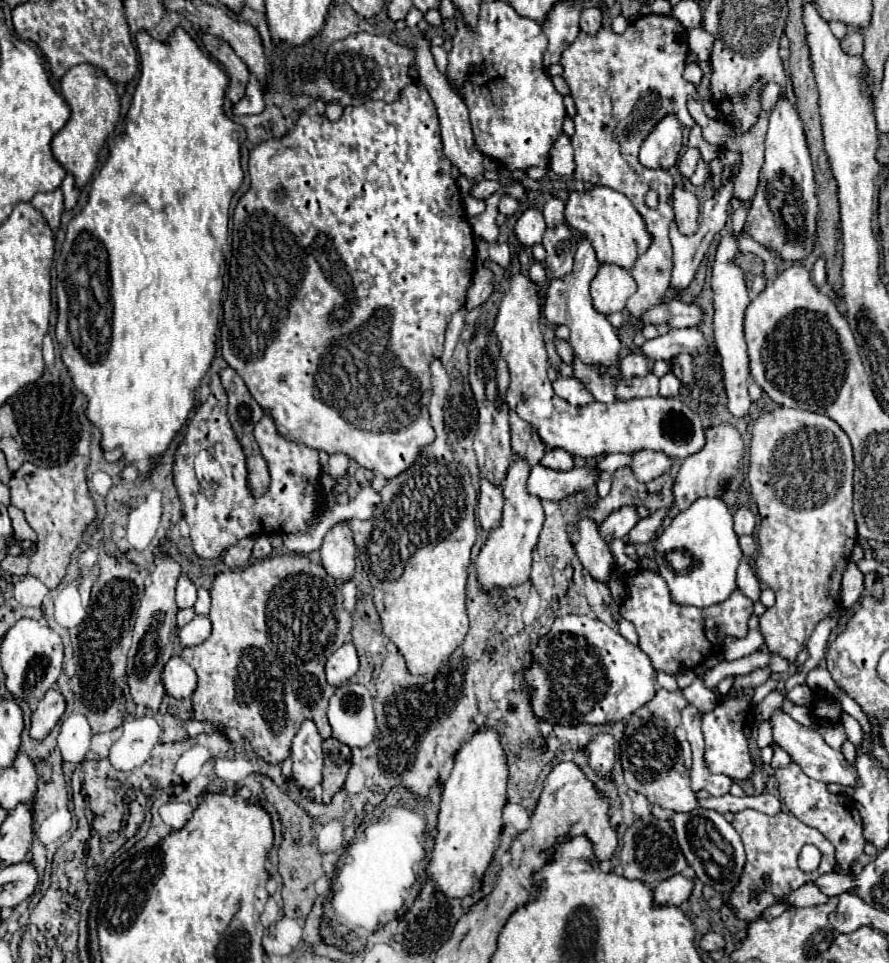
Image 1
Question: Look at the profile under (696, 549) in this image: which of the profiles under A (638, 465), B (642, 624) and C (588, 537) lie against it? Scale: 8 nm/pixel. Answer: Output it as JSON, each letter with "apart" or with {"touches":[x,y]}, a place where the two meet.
{"A":"apart","B":{"touches":[690,604]},"C":"apart"}

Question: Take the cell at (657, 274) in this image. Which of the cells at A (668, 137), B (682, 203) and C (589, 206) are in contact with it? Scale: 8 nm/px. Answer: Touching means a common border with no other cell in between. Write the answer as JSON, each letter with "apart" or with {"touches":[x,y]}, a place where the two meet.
{"A":{"touches":[646,138]},"B":{"touches":[671,204]},"C":{"touches":[638,214]}}

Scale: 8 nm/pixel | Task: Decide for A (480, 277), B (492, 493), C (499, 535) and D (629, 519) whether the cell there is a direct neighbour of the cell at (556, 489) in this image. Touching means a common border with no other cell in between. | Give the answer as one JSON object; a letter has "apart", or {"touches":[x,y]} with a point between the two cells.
{"A":"apart","B":"apart","C":{"touches":[527,490]},"D":"apart"}

